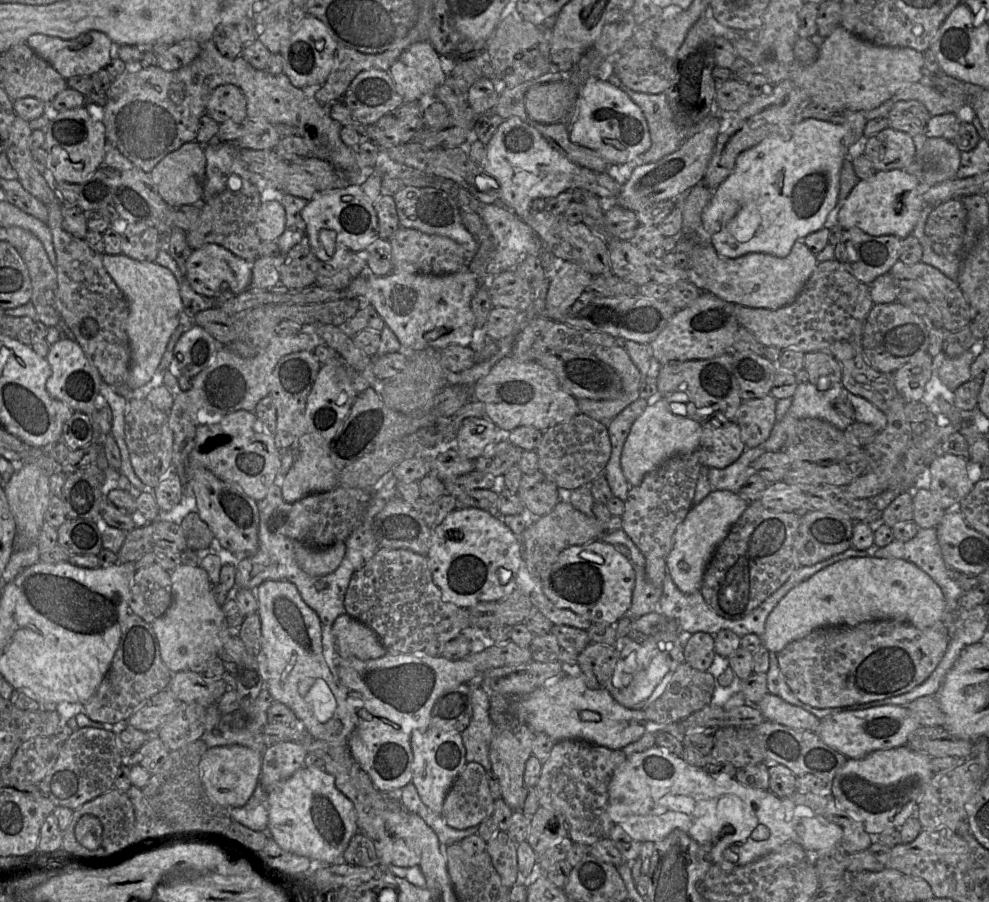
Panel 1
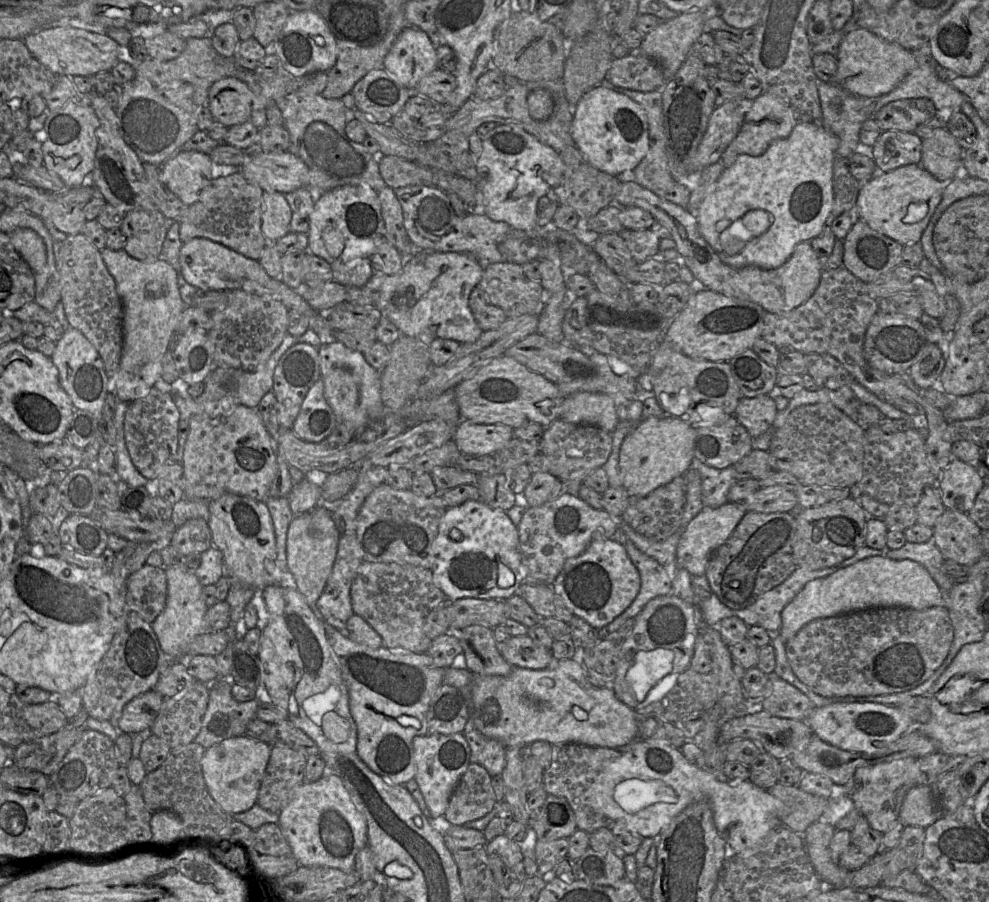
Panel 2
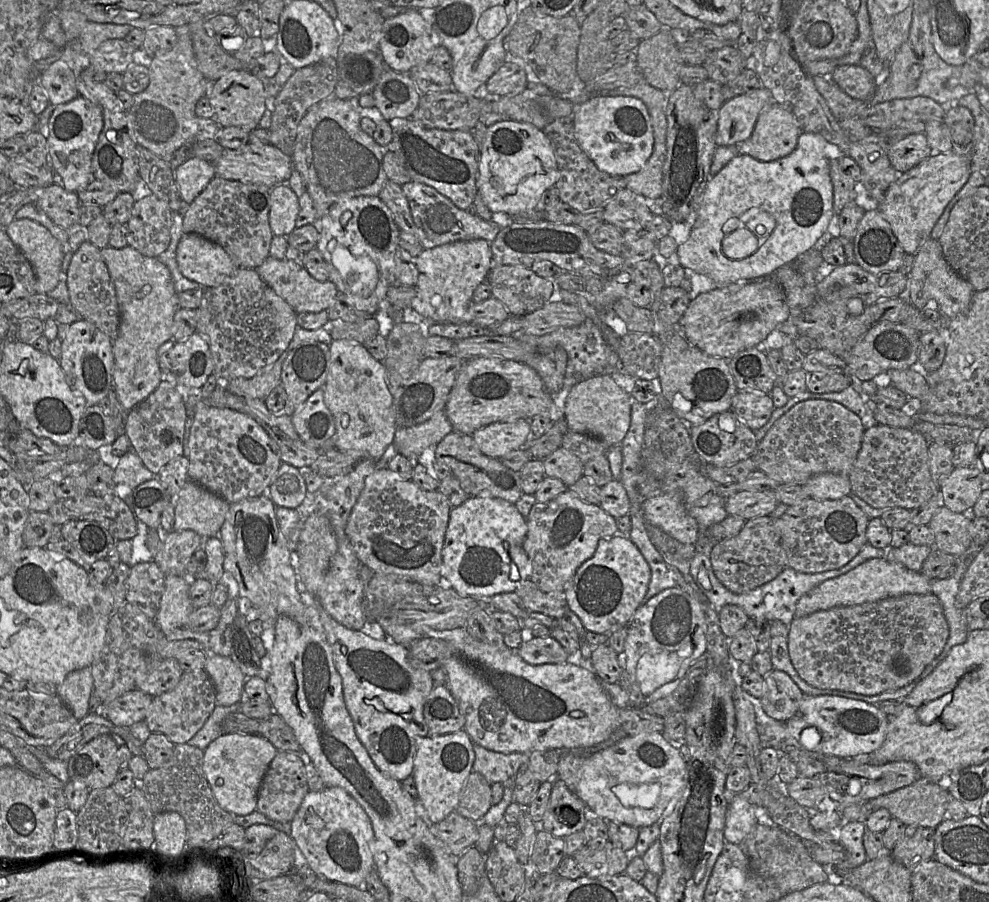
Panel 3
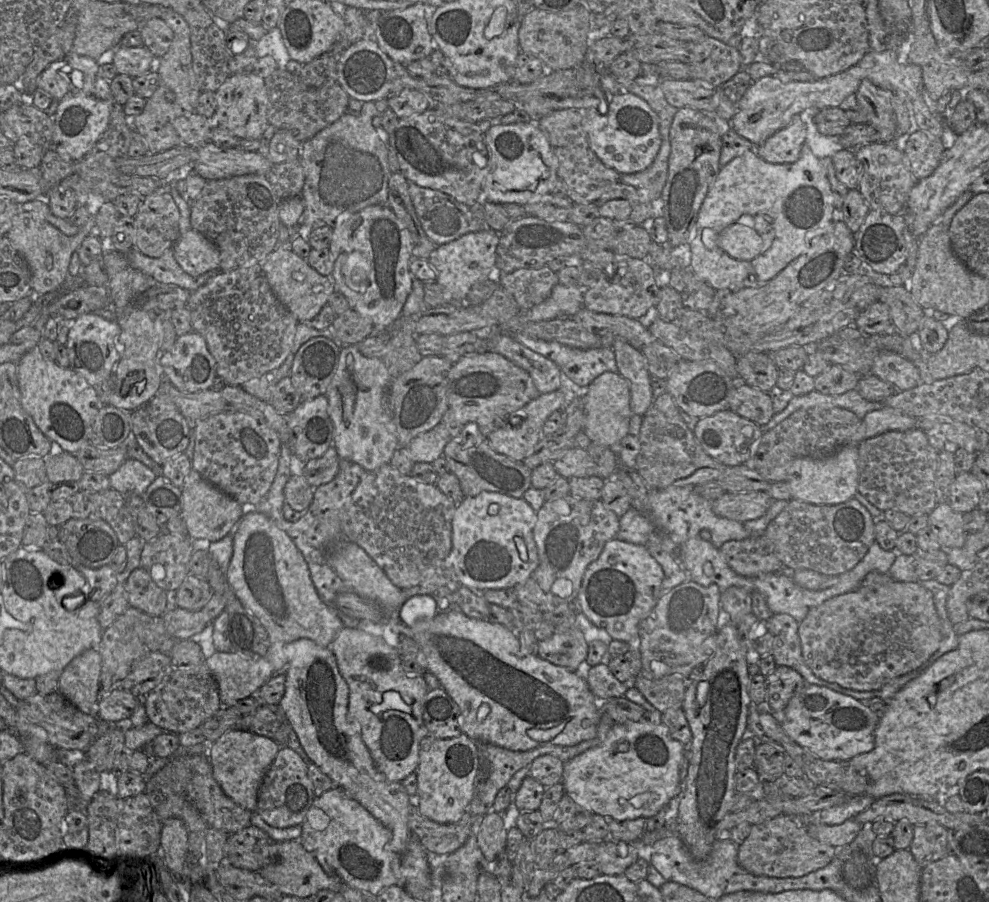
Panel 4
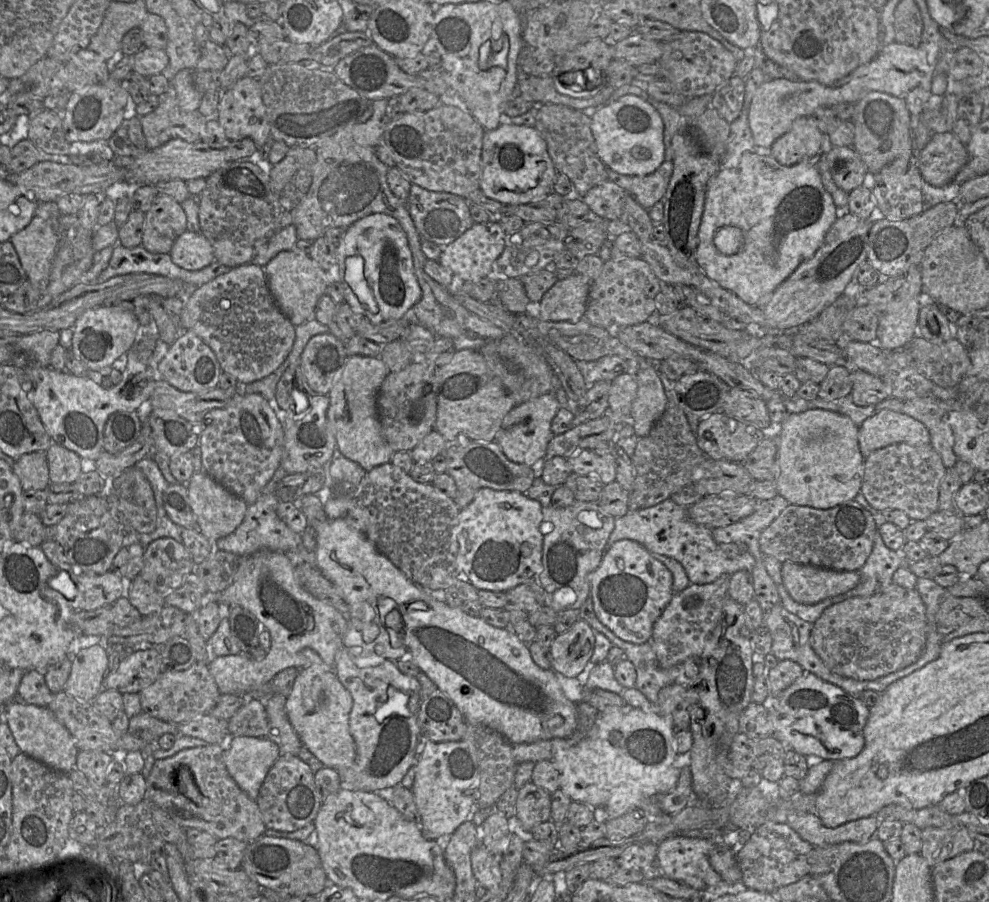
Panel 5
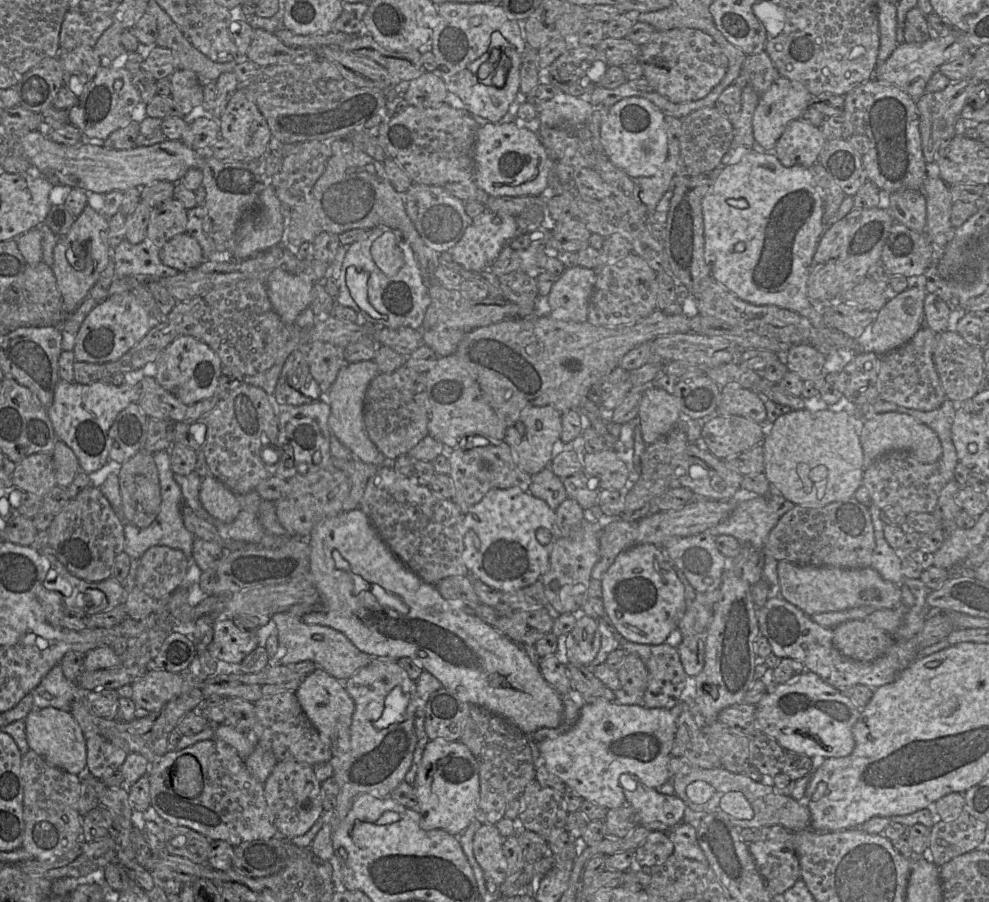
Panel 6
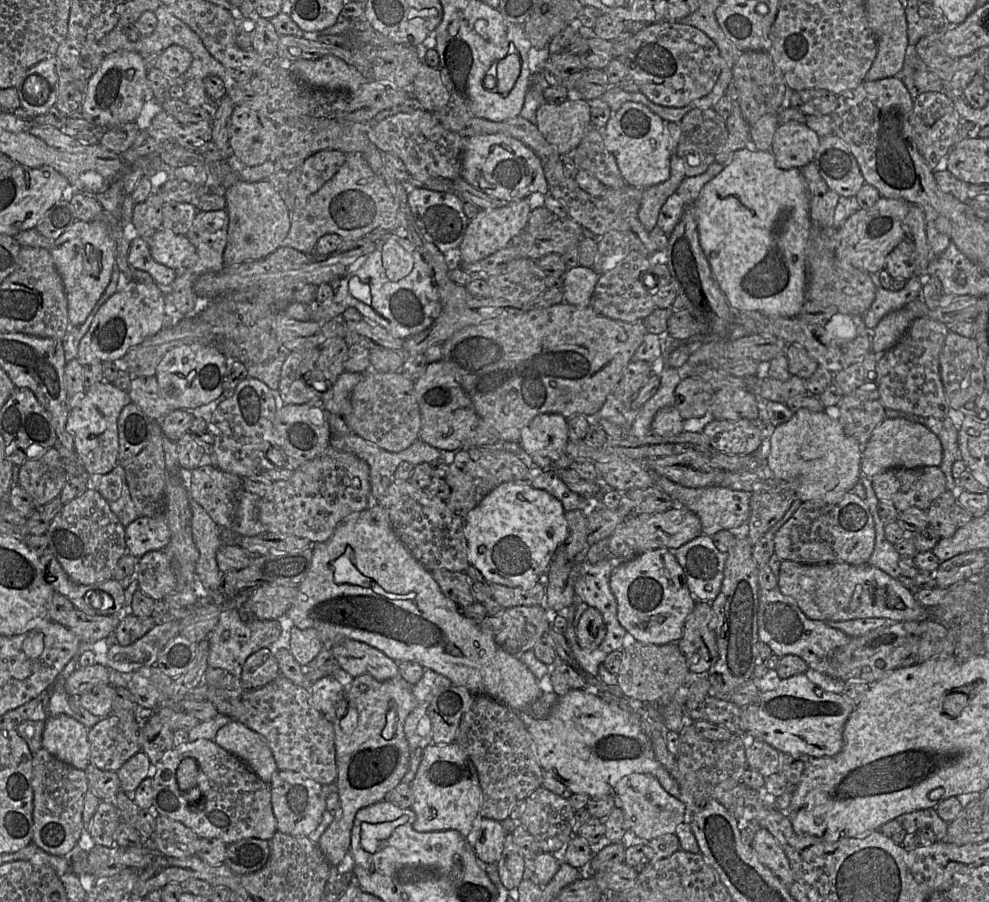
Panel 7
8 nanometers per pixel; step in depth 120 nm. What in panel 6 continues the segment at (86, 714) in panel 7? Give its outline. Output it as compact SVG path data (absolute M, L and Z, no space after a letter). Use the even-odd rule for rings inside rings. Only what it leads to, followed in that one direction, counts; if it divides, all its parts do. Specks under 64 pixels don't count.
M60 665L53 667L39 685L31 691L33 709L52 707L69 711L71 704L83 697L83 692L76 682L69 681Z

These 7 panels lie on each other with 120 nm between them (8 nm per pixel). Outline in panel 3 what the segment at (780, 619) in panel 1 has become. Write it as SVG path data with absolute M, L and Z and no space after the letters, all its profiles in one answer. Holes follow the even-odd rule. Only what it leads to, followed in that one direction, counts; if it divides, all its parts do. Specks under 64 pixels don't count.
M884 558L870 559L839 577L822 582L803 595L797 602L795 618L834 607L861 605L906 594L930 594L932 593L930 581L931 579L922 573L909 570L900 563L889 562Z

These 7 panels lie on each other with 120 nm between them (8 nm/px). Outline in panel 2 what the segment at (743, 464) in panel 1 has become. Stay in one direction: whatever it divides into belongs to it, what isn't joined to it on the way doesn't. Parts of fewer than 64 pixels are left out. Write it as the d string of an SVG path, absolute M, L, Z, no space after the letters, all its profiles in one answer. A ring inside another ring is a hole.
M694 457L690 468L695 469L700 475L703 506L716 508L729 502L728 491L737 481L734 467L713 468Z

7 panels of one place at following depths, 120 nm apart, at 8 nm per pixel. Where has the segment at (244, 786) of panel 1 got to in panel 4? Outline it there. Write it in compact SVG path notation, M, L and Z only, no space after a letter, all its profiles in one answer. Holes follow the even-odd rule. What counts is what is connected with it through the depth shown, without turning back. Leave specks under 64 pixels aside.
M233 729L208 746L208 759L213 777L225 795L252 812L256 811L262 779L279 749L280 744L274 739L244 729Z

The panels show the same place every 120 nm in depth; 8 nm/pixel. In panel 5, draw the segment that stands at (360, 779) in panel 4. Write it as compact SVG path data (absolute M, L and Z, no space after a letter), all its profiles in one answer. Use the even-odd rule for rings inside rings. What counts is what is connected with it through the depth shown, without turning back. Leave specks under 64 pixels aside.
M304 648L302 654L308 663L300 669L287 696L287 716L303 746L325 767L347 769L356 757L355 743L349 726L352 696L338 679L334 667L326 665L315 650Z

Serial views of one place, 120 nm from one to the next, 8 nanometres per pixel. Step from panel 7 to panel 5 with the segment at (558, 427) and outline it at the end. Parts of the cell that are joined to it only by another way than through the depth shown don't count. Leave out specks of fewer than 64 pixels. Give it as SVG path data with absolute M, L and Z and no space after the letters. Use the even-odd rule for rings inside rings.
M554 393L545 394L515 406L503 419L495 442L510 461L524 464L534 470L538 465L541 467L542 462L545 461L548 444L554 436L551 423L559 408L560 405Z

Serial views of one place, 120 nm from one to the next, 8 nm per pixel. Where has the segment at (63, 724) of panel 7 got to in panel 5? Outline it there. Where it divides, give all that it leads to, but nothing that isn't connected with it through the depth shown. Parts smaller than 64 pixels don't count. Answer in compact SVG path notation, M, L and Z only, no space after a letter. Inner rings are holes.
M12 700L2 709L5 721L22 753L63 773L69 773L75 768L79 749L66 727L47 707L20 704Z

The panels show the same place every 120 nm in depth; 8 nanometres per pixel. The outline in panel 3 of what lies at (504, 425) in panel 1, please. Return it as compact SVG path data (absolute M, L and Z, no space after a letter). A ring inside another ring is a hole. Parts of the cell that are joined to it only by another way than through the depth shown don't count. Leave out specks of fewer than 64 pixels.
M482 356L470 360L460 371L446 402L445 412L453 432L472 435L492 423L532 419L542 413L550 415L551 403L551 394L529 365L495 356Z

